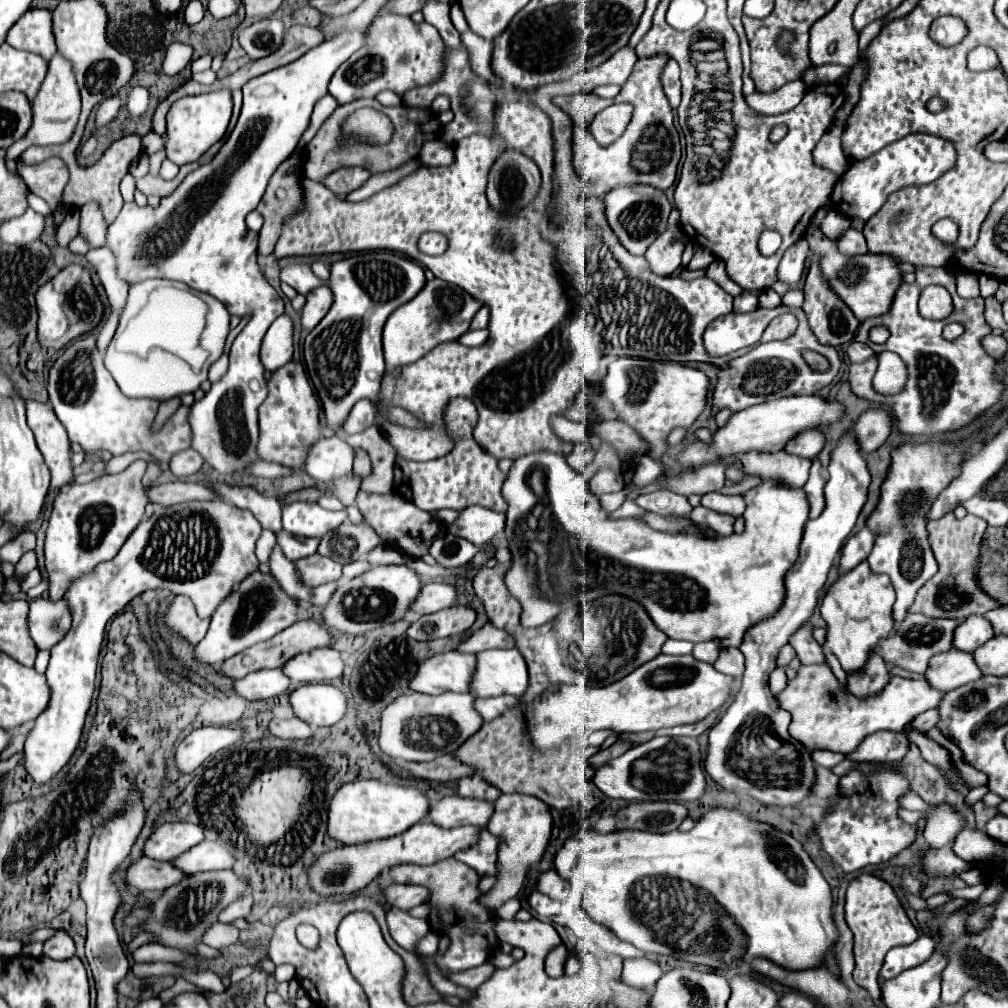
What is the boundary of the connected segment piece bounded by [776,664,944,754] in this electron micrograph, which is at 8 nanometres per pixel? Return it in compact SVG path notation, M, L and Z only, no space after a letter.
M802 664L798 668L796 678L788 680L788 686L776 698L780 706L792 714L792 738L802 742L808 750L822 748L840 754L850 754L866 736L878 730L902 732L912 718L916 718L924 710L936 708L942 696L944 694L930 688L926 680L906 680L900 676L892 676L888 686L880 694L860 700L840 686L828 666Z

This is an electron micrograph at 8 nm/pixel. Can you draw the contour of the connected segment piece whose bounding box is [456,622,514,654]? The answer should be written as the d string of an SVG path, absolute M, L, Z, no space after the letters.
M486 622L480 630L476 630L466 642L456 646L456 650L468 652L468 654L476 654L476 652L490 650L490 648L514 648L512 636L504 630L494 628L490 622Z

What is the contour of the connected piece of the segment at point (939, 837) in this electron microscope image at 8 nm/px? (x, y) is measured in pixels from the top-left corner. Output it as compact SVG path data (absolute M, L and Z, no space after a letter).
M924 802L922 810L928 812L928 820L926 820L926 828L924 828L926 846L930 850L936 850L936 848L952 844L954 842L952 838L956 838L956 834L964 826L964 816L960 812L950 810L948 804L940 804L938 808L932 808Z

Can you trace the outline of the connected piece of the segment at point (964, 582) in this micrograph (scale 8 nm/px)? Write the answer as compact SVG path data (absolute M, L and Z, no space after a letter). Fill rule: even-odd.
M944 514L942 518L928 522L930 542L934 556L938 556L938 572L932 580L928 580L916 594L914 604L908 608L908 612L918 612L930 618L950 618L950 620L966 620L972 614L986 614L988 610L1000 606L990 596L986 596L974 574L974 564L978 562L978 556L982 552L982 536L986 530L986 522L978 516L968 514L962 520L956 520L954 514Z

